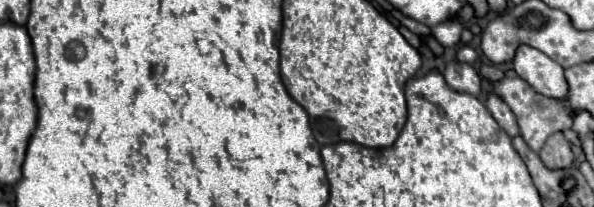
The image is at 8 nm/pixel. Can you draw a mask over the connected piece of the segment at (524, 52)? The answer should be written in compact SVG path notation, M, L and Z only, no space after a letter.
M521 44L515 52L513 68L517 76L527 80L543 96L565 98L567 82L563 76L563 68L541 50Z

